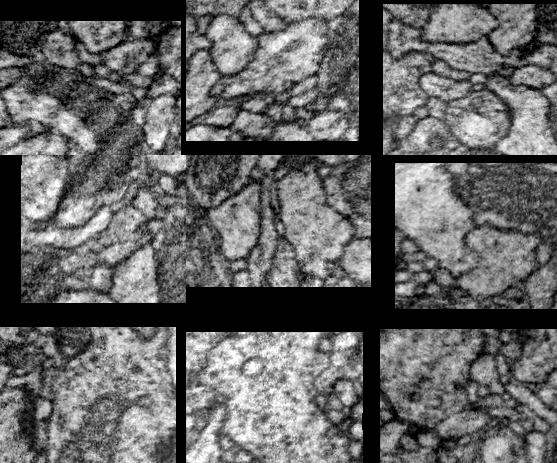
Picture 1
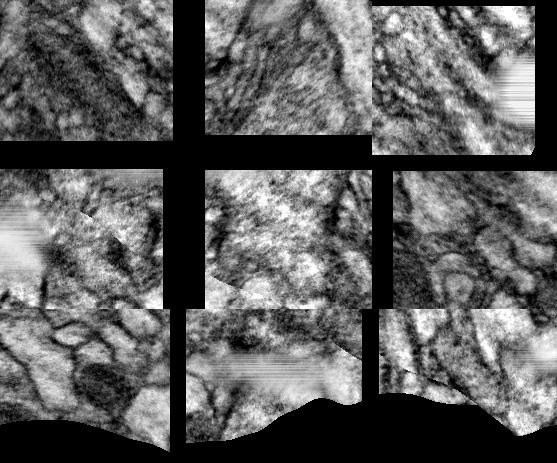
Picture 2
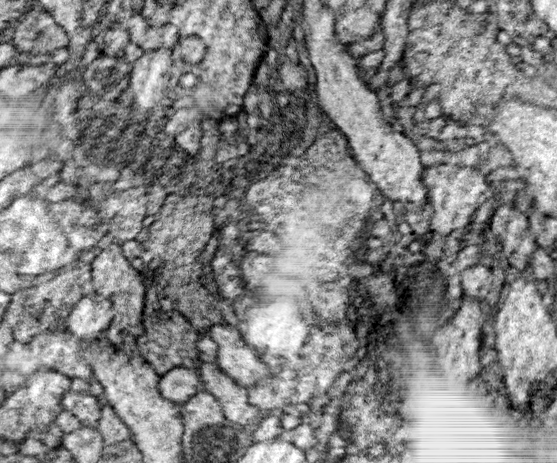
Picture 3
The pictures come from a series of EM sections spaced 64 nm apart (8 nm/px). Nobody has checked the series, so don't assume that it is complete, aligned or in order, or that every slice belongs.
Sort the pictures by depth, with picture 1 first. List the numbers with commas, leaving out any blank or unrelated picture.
1, 2, 3

